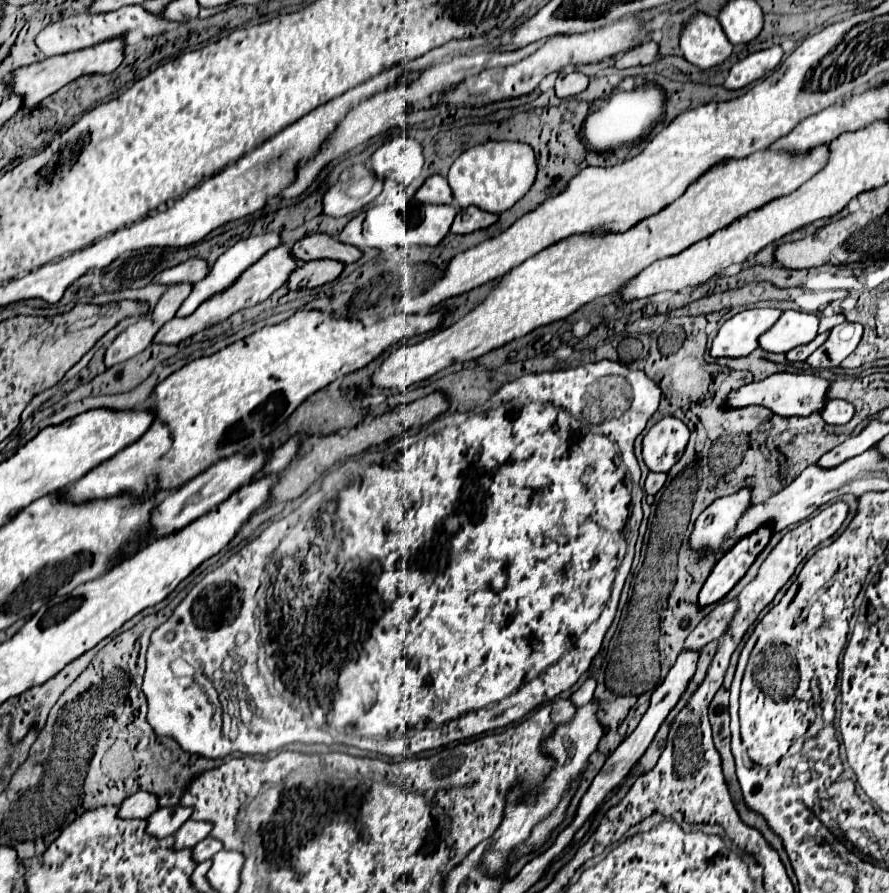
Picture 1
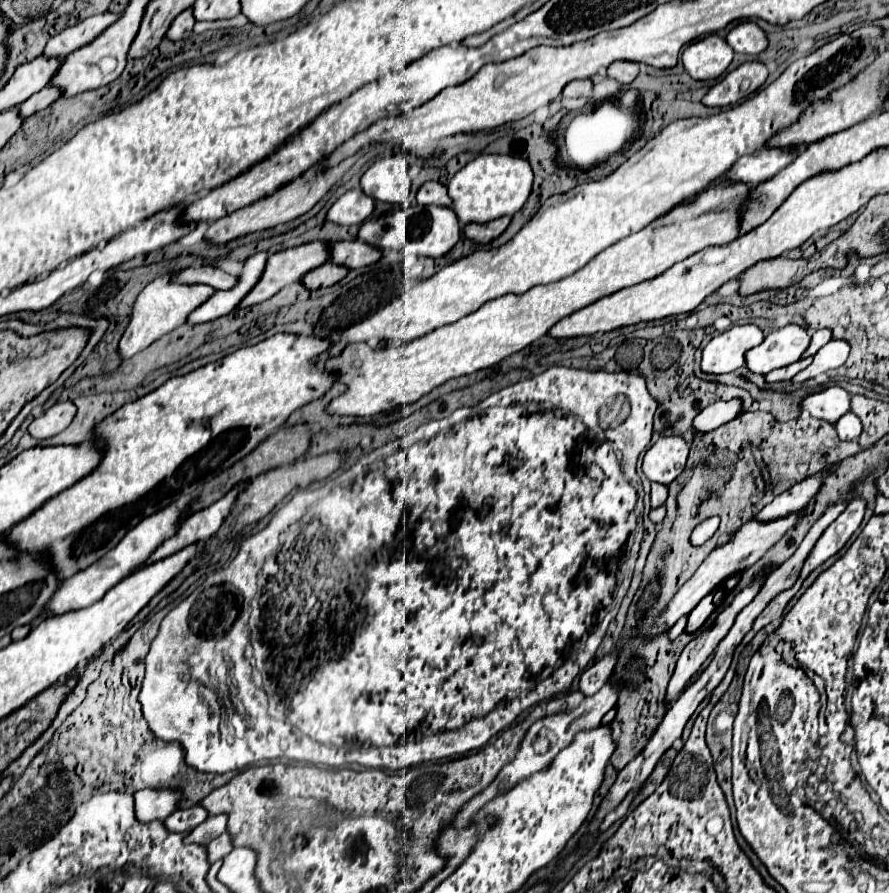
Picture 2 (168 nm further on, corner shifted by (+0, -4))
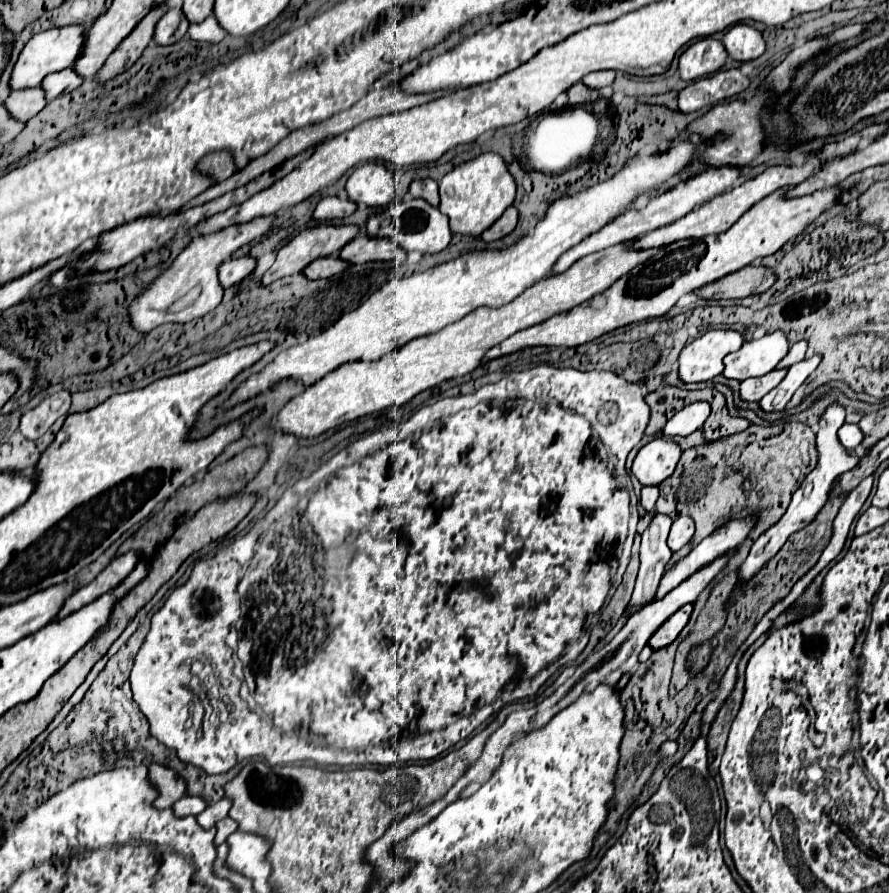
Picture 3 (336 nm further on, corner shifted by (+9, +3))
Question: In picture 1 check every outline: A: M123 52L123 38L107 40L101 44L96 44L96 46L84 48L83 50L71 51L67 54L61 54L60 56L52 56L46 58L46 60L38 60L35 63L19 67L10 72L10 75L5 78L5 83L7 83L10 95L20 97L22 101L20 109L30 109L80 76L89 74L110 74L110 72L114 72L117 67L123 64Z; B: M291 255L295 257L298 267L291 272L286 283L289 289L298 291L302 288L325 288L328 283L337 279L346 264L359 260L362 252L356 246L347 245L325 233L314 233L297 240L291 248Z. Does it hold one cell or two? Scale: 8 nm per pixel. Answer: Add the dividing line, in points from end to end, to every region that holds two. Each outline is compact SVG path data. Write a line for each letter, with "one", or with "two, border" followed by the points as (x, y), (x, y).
A: one
B: two, border (345, 264), (336, 259), (322, 258), (305, 261), (298, 265)

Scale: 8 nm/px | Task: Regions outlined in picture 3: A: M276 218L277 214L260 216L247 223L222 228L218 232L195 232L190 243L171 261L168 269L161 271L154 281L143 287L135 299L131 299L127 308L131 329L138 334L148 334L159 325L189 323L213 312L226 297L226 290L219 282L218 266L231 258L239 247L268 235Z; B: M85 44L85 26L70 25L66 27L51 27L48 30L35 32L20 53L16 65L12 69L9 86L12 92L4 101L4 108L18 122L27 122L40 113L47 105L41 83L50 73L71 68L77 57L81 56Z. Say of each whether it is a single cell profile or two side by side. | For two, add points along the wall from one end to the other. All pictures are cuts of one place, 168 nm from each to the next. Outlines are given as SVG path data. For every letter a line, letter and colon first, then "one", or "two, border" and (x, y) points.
A: one
B: two, border (40, 86), (26, 88), (12, 90)

